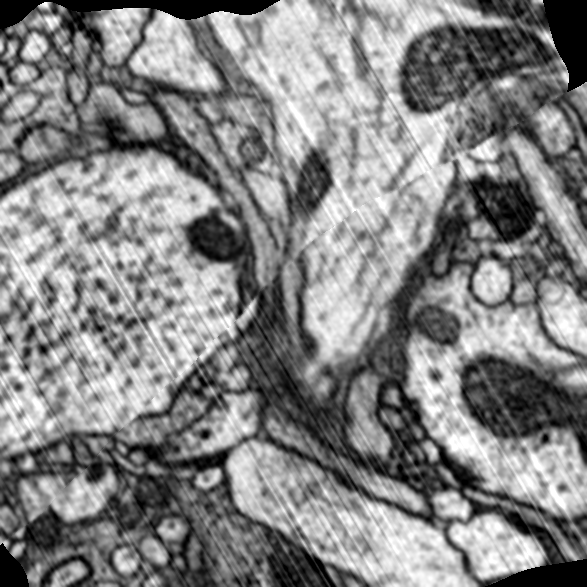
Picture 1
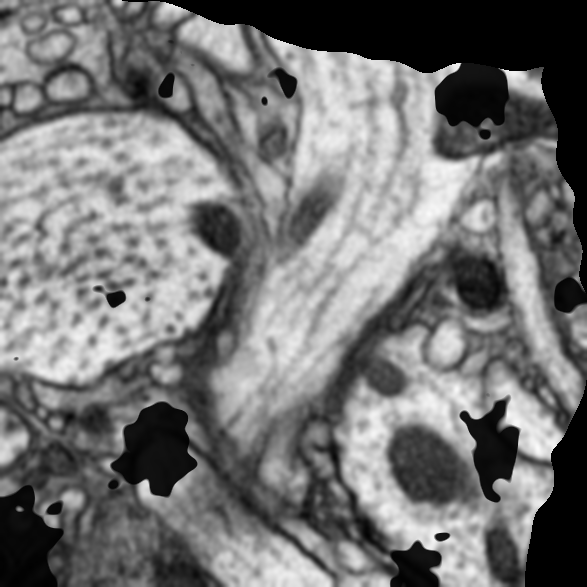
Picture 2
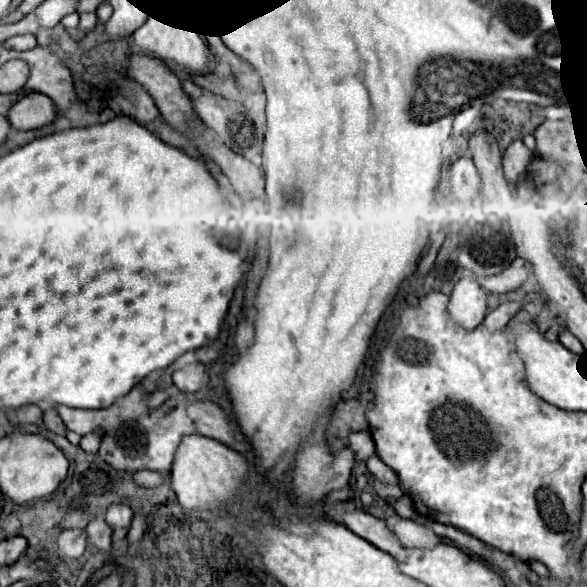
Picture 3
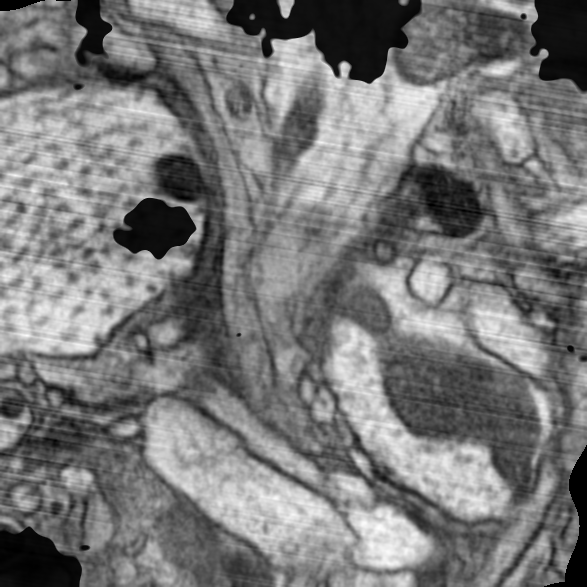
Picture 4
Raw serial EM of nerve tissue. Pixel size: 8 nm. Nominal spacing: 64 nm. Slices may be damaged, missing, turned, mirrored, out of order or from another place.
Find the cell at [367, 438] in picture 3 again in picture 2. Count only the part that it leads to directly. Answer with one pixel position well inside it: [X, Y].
[324, 467]

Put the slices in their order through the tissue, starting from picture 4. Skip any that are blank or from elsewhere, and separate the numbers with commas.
4, 1, 2, 3

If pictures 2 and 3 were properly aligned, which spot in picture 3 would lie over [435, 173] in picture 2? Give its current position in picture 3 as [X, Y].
[409, 142]

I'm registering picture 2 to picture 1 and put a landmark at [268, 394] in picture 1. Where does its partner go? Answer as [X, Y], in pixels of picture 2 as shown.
[199, 398]

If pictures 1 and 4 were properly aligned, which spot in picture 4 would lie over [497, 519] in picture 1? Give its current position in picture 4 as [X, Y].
[400, 513]

